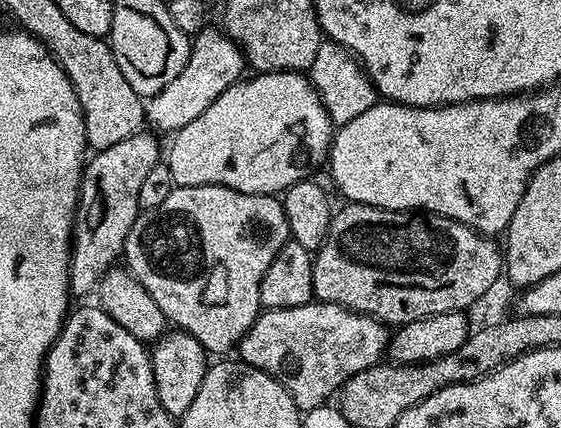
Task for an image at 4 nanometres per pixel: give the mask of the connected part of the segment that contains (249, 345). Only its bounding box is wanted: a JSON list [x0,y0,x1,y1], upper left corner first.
[237,299,367,409]

